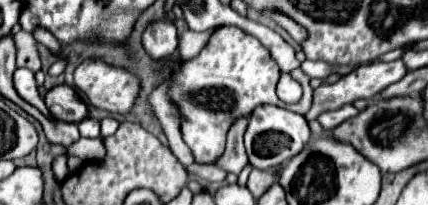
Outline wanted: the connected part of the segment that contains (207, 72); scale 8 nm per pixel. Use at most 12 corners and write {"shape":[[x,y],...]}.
{"shape":[[214,30],[194,58],[170,58],[168,96],[198,164],[224,154],[232,122],[276,96],[278,64],[258,38]]}

